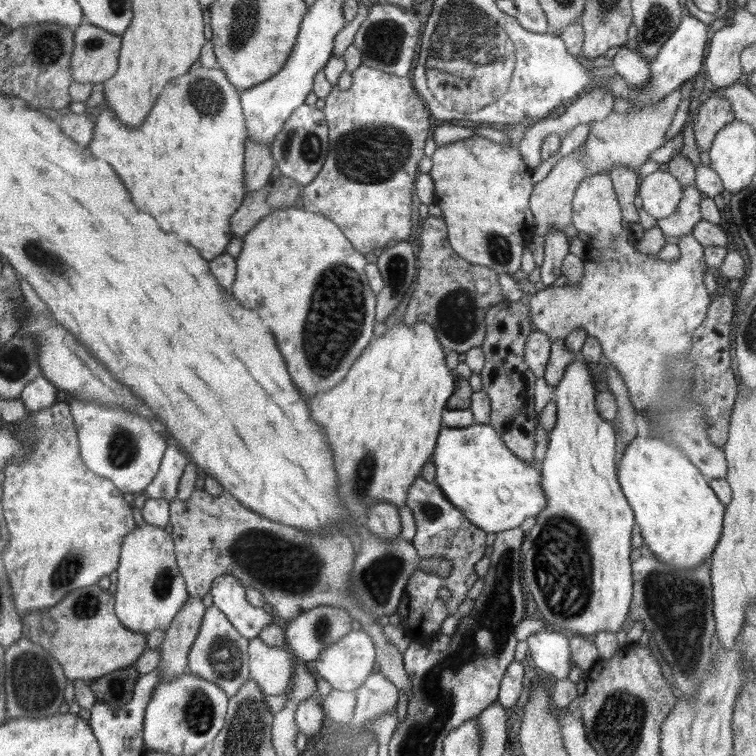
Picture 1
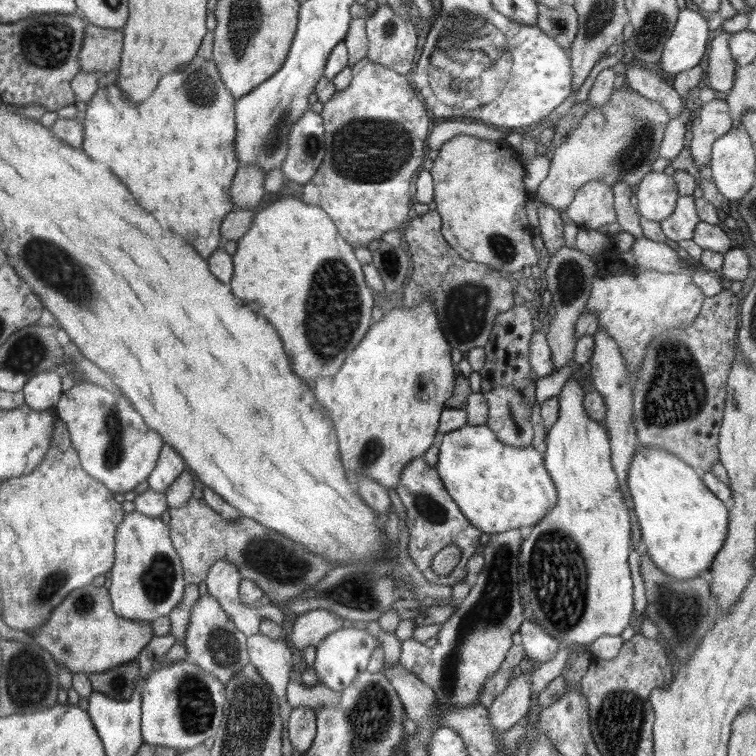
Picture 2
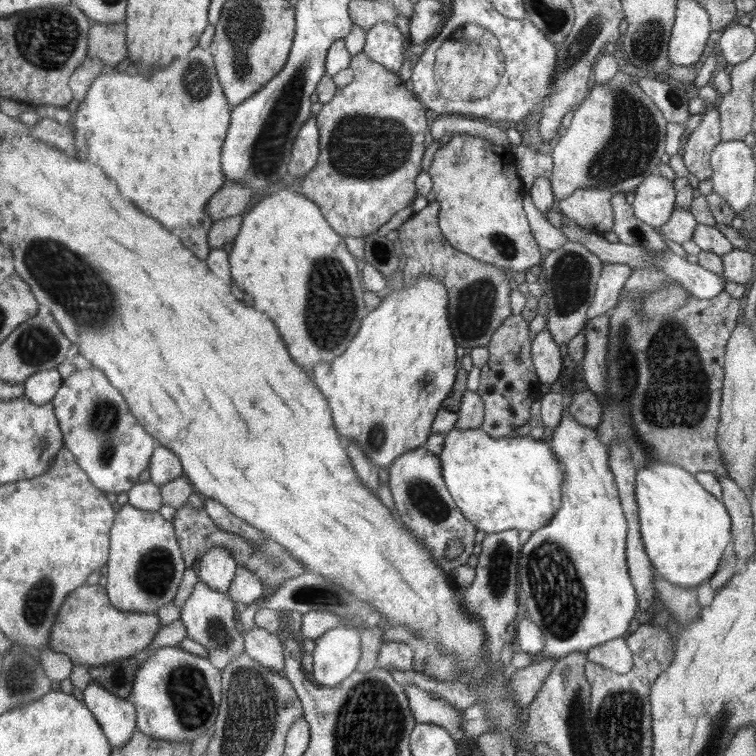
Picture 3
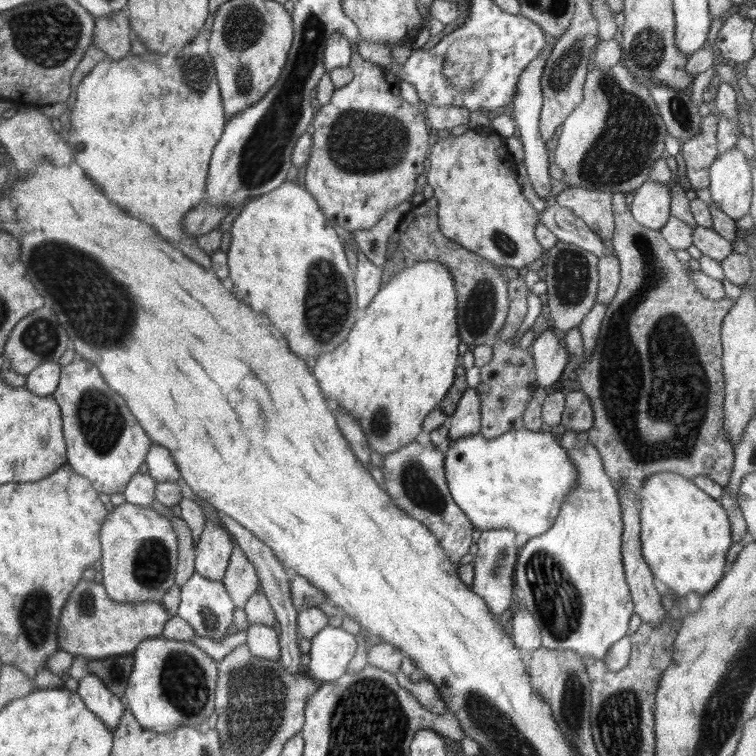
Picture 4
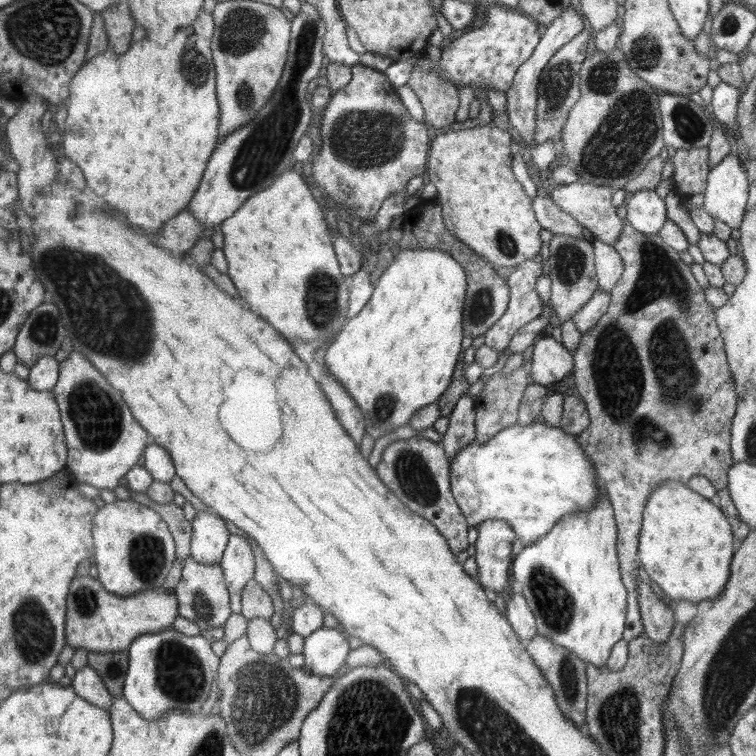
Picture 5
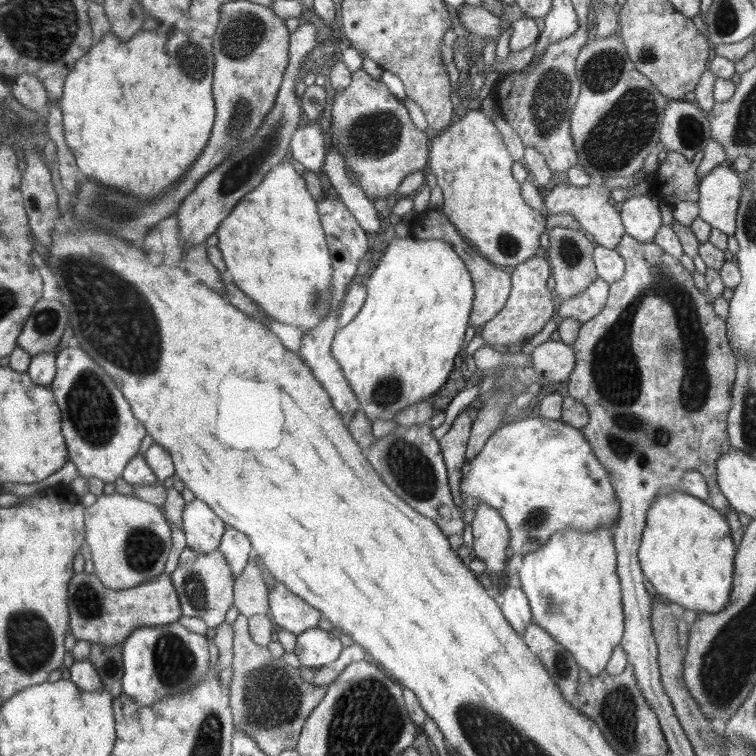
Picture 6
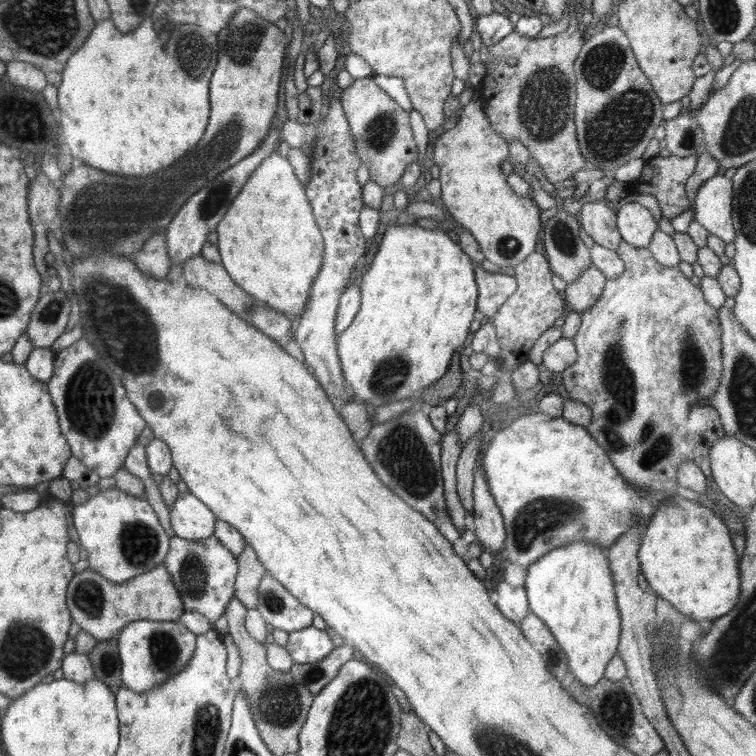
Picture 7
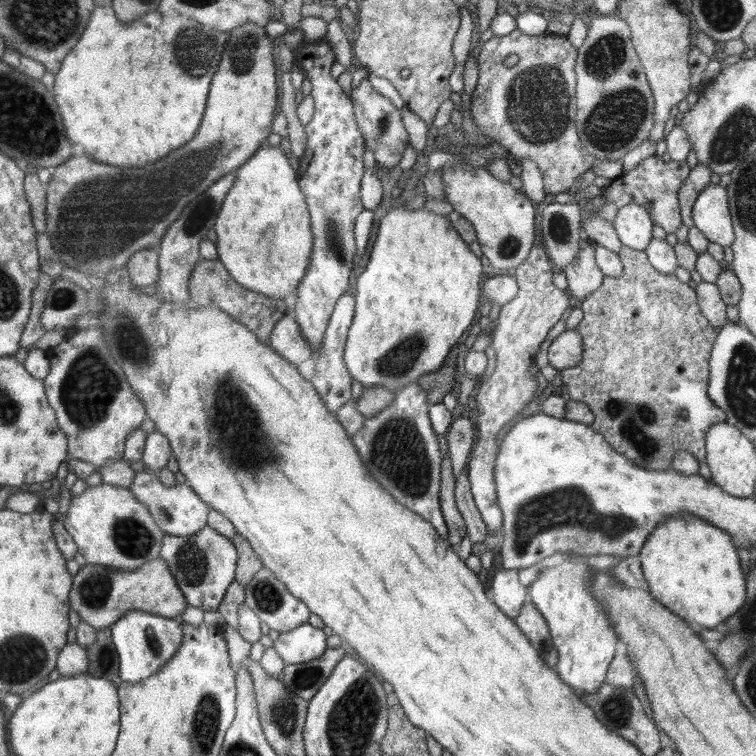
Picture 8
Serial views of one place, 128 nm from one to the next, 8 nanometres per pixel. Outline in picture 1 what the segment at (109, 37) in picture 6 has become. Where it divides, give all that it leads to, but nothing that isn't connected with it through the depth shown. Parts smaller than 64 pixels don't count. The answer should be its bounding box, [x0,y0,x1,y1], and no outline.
[88,64,248,260]

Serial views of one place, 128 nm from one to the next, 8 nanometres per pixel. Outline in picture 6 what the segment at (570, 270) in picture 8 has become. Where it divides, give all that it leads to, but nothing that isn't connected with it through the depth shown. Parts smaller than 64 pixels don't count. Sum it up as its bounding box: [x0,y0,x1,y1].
[557,276,609,324]

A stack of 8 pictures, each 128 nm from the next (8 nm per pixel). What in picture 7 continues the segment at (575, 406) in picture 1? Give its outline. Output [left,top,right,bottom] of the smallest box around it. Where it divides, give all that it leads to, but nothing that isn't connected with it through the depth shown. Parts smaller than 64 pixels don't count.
[523,540,621,687]

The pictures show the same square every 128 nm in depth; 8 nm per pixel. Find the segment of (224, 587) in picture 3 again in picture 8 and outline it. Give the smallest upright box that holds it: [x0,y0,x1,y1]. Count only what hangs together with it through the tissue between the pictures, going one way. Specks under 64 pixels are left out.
[128,466,208,535]

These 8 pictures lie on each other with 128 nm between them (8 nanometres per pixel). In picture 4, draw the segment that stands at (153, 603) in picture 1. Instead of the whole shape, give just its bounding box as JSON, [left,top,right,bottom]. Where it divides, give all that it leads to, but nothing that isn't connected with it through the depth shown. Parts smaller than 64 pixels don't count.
[98,501,178,603]

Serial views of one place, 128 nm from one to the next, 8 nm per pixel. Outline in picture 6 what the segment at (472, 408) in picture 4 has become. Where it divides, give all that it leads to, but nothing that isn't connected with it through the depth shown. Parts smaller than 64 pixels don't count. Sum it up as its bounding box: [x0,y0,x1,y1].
[439,410,472,511]

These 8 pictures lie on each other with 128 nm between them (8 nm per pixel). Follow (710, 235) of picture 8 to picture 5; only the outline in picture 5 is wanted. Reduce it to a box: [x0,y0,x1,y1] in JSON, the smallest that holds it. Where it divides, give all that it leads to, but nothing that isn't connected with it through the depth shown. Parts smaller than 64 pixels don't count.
[703,155,749,228]

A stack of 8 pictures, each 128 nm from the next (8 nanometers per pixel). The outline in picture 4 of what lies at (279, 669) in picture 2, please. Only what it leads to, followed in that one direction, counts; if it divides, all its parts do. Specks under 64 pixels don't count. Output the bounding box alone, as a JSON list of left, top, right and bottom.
[246,623,279,660]

